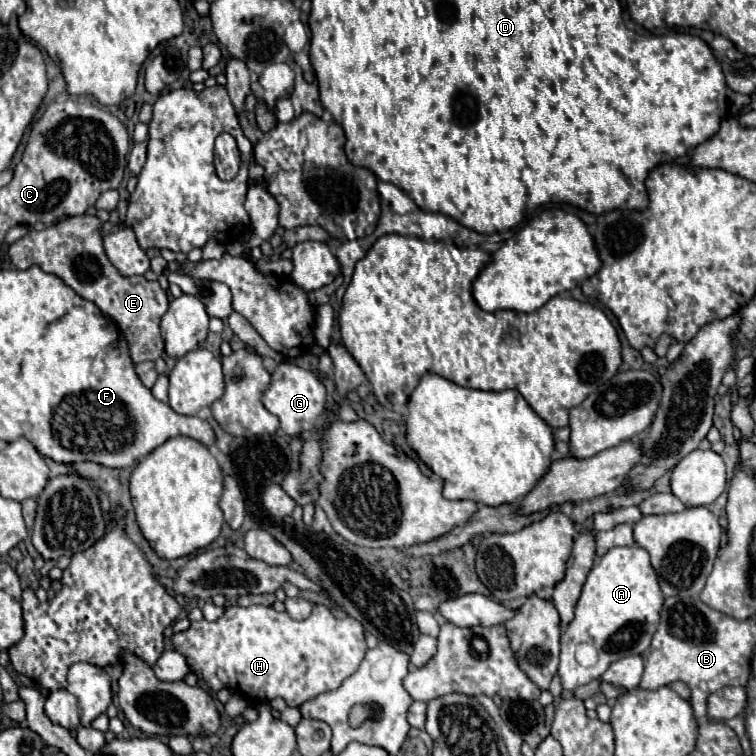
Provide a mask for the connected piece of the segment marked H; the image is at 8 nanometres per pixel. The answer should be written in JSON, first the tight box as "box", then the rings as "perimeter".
{"box":[172,605,366,707],"perimeter":[[[252,605],[252,607],[226,607],[224,615],[208,623],[206,619],[196,621],[188,627],[188,631],[172,635],[174,649],[186,657],[192,671],[200,671],[204,681],[214,689],[228,687],[236,693],[242,693],[248,699],[270,701],[274,697],[282,697],[288,707],[300,707],[304,701],[340,687],[340,683],[350,677],[366,653],[364,641],[364,627],[360,621],[346,617],[336,619],[328,607],[316,605],[312,615],[302,621],[294,621],[286,611],[278,613],[272,607]]]}

